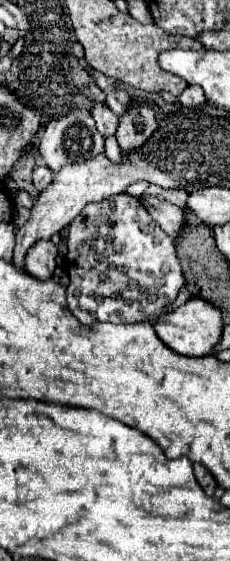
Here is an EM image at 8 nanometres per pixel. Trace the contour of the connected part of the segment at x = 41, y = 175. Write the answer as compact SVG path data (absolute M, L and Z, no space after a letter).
M38 164L38 166L34 168L34 174L32 174L32 182L34 182L34 186L42 192L42 190L46 190L46 186L50 186L50 180L52 180L52 172L50 172L50 168L44 166L44 164Z

